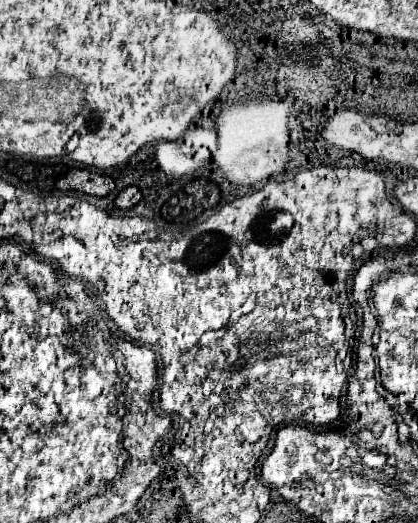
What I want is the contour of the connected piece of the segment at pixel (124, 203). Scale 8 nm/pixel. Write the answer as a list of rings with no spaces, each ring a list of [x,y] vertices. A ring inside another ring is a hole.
[[[129,186],[129,188],[125,188],[125,190],[121,190],[121,192],[117,194],[115,206],[121,208],[121,210],[129,210],[129,208],[137,206],[139,200],[141,200],[141,190],[135,188],[135,186]]]

